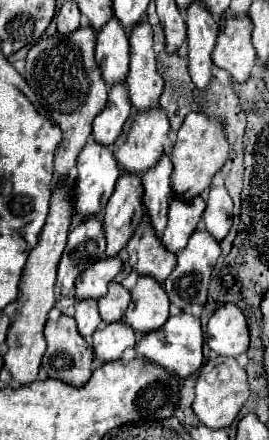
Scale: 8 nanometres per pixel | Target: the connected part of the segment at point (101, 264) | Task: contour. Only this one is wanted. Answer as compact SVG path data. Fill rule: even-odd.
M120 257L114 259L100 259L98 263L94 263L90 269L86 269L76 283L76 301L84 301L84 299L100 299L102 295L108 293L108 283L118 275L118 271L122 269L122 261Z

